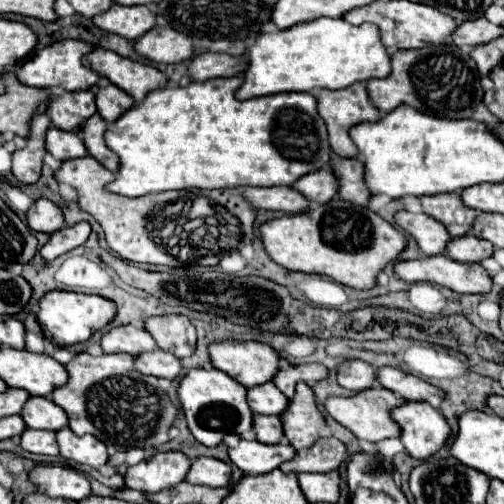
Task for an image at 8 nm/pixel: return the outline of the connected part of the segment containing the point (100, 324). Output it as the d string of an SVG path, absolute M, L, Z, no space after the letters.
M52 290L40 298L36 320L46 332L46 338L56 346L72 346L88 340L96 330L102 330L116 316L116 306L108 298L94 294L78 294L68 290Z

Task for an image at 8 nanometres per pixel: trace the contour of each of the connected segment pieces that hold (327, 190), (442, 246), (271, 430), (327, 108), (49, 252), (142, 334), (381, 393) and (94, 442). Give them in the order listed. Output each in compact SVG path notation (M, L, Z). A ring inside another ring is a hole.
M326 166L318 172L306 174L304 178L300 178L294 188L304 194L310 202L318 202L318 204L328 204L338 190L338 182L336 182L336 174L332 174L332 168Z
M402 210L396 214L396 224L416 238L424 256L446 254L450 234L438 220L432 220L426 214L412 214Z
M254 414L254 432L256 432L256 440L260 440L262 444L276 444L284 430L282 430L282 422L278 416L258 416Z
M356 82L354 86L348 86L344 90L320 90L316 98L318 98L318 114L324 118L328 126L328 138L334 154L338 154L340 158L358 158L358 148L348 134L350 128L360 122L378 122L382 118L378 108L372 104L366 86Z
M78 222L74 226L64 226L50 234L50 240L40 248L40 254L44 260L54 260L68 250L74 250L76 246L84 244L90 236L90 224L88 222Z
M126 324L118 328L110 328L102 340L100 346L104 352L126 352L130 356L138 356L142 352L156 350L156 342L152 336L138 324Z
M372 386L372 388L364 390L364 392L356 392L352 396L348 396L348 398L342 398L342 396L326 398L324 408L338 424L342 424L346 430L350 430L356 438L368 440L368 442L380 442L380 440L386 440L386 438L398 438L400 436L400 428L392 420L390 410L394 406L400 406L402 402L404 400L396 398L394 392L390 392L390 390L382 388L382 386Z
M64 428L56 432L56 442L60 448L60 456L66 460L74 460L92 468L100 468L108 462L106 446L92 434L76 436L70 428Z

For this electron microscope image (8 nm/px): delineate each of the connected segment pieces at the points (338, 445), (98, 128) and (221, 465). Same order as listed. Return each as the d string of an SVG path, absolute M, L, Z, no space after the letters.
M320 438L310 450L300 450L288 462L280 464L282 472L330 472L348 460L346 446L336 438Z
M94 114L92 118L86 120L86 124L78 134L84 140L90 156L94 156L108 170L116 172L116 166L120 166L120 160L116 158L116 154L112 154L112 150L108 150L108 146L104 146L104 130L106 130L106 122L100 118L100 114Z
M196 458L186 474L190 484L204 484L204 486L228 486L230 484L230 466L216 458Z

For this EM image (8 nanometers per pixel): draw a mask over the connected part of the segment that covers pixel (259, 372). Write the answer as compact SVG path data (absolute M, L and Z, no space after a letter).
M220 340L208 346L210 362L216 370L226 372L242 386L258 386L270 382L278 372L280 354L260 342L242 342L242 340Z

